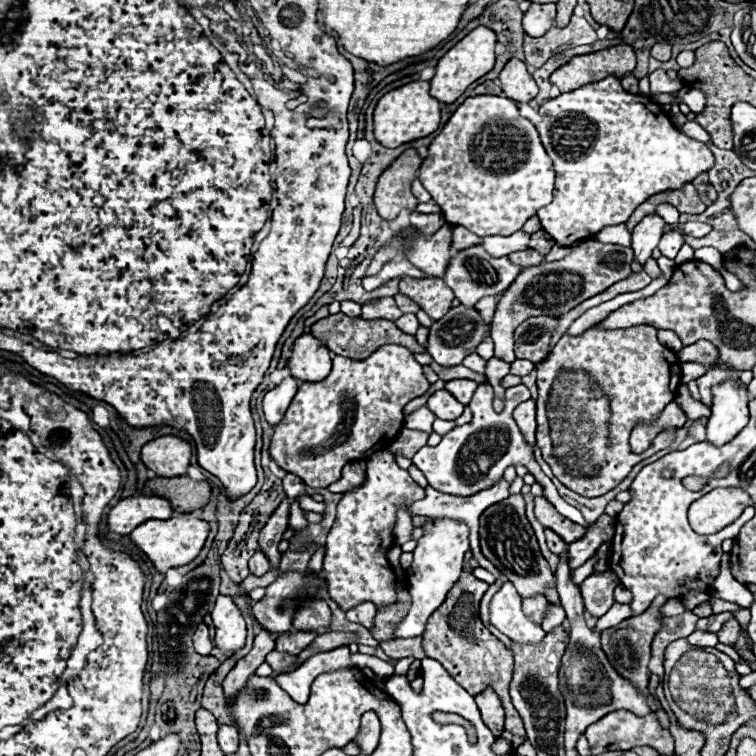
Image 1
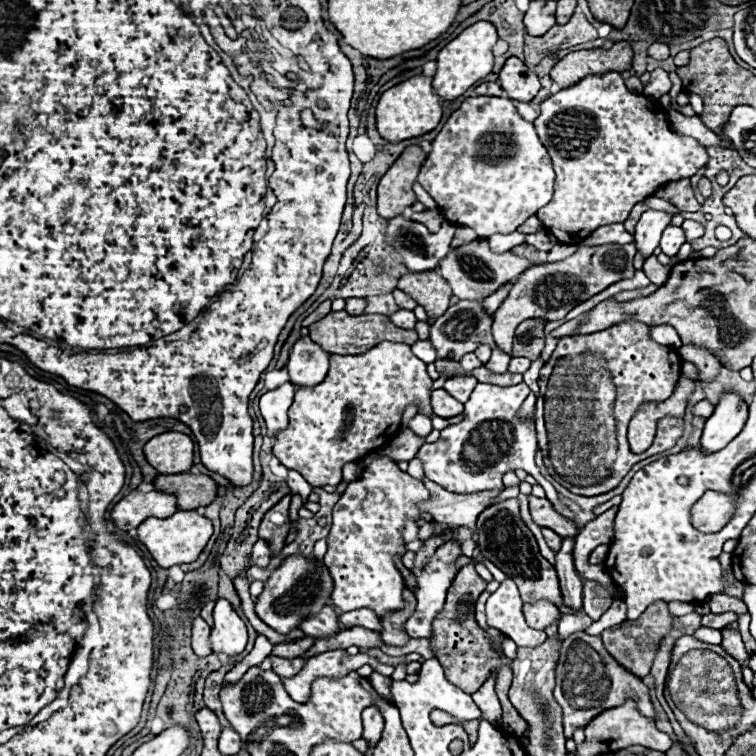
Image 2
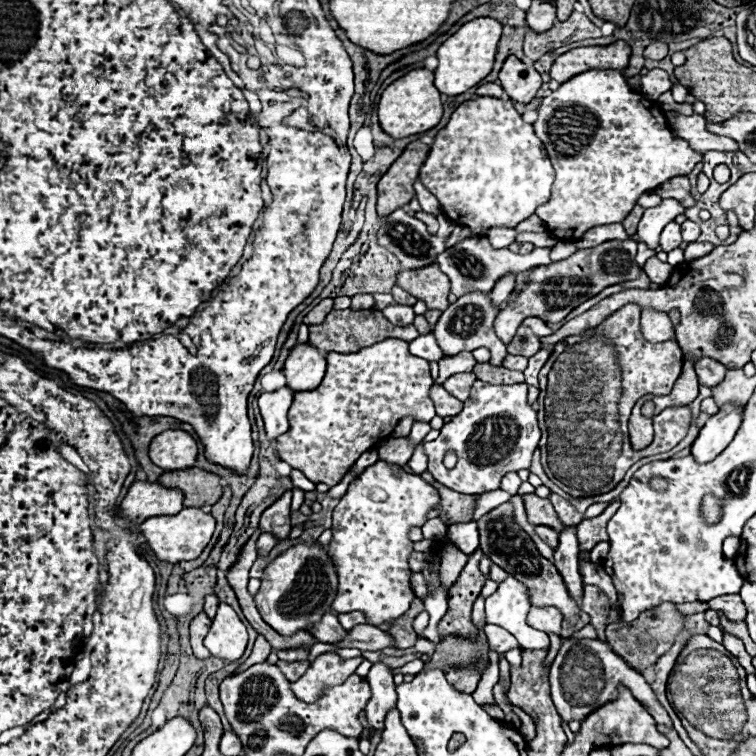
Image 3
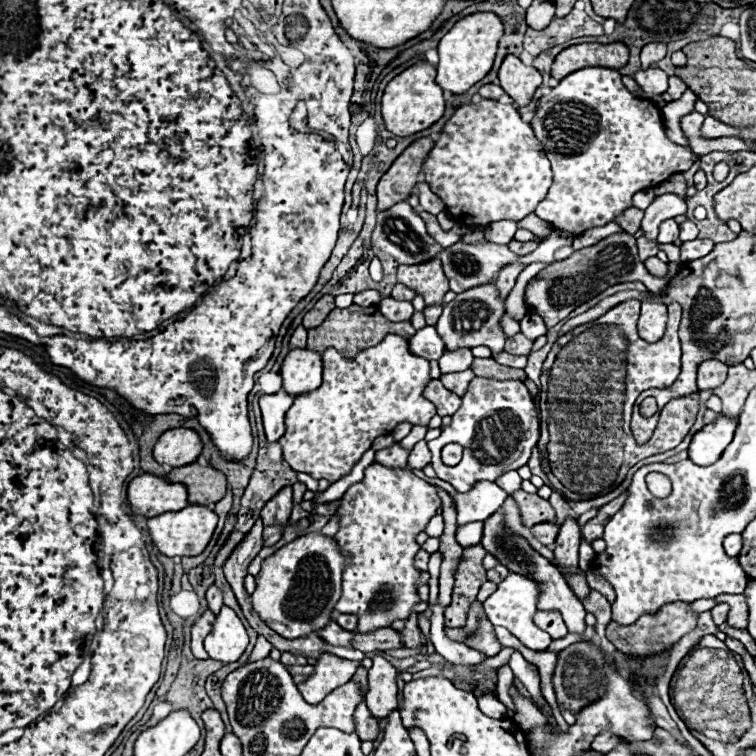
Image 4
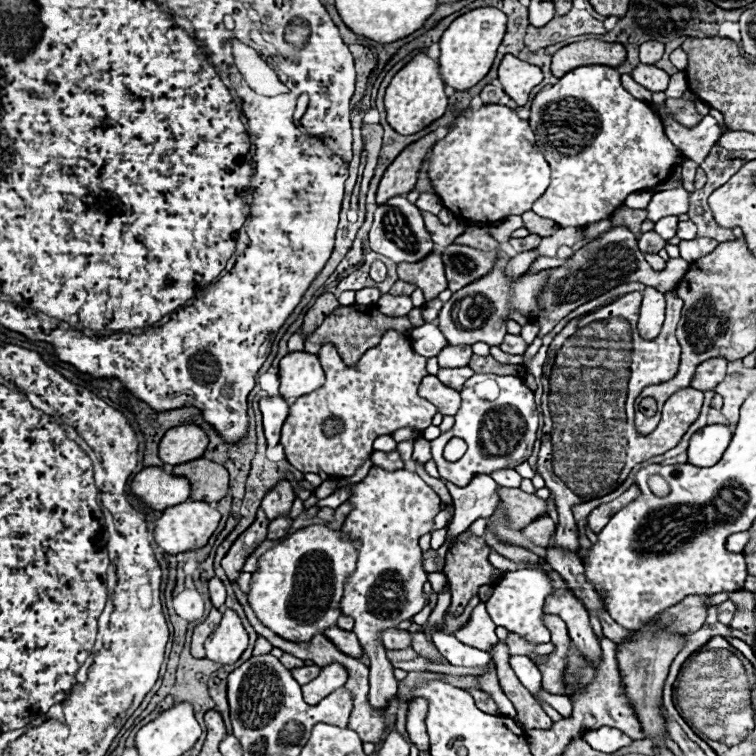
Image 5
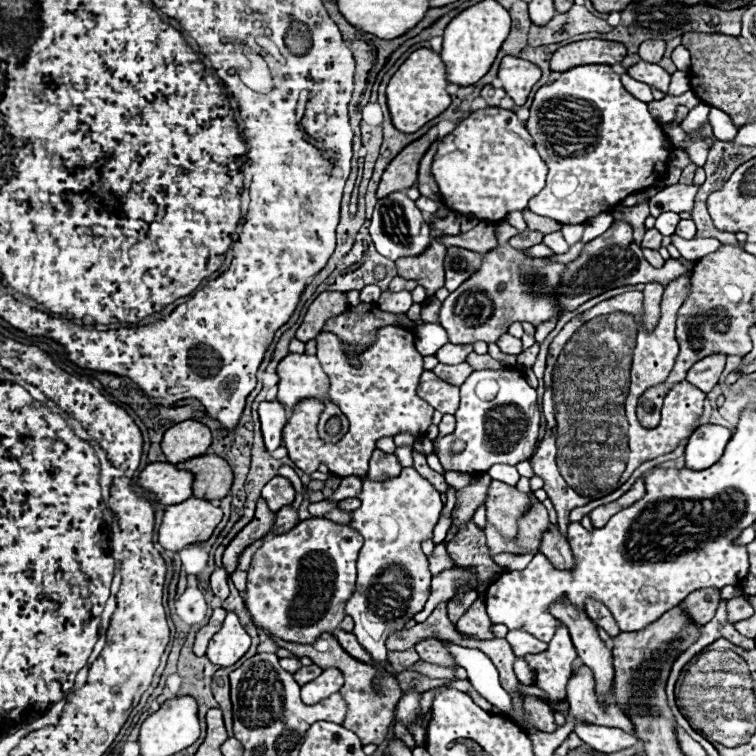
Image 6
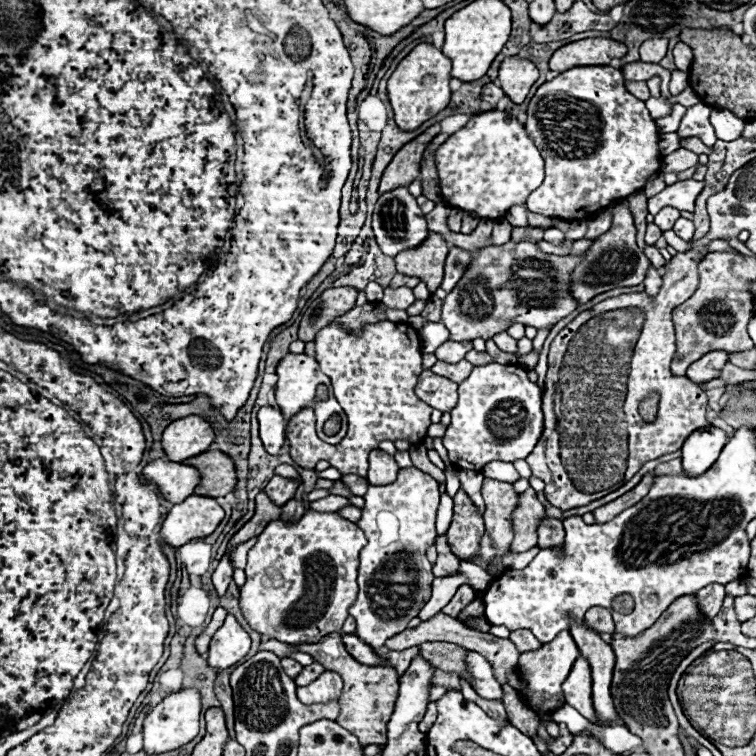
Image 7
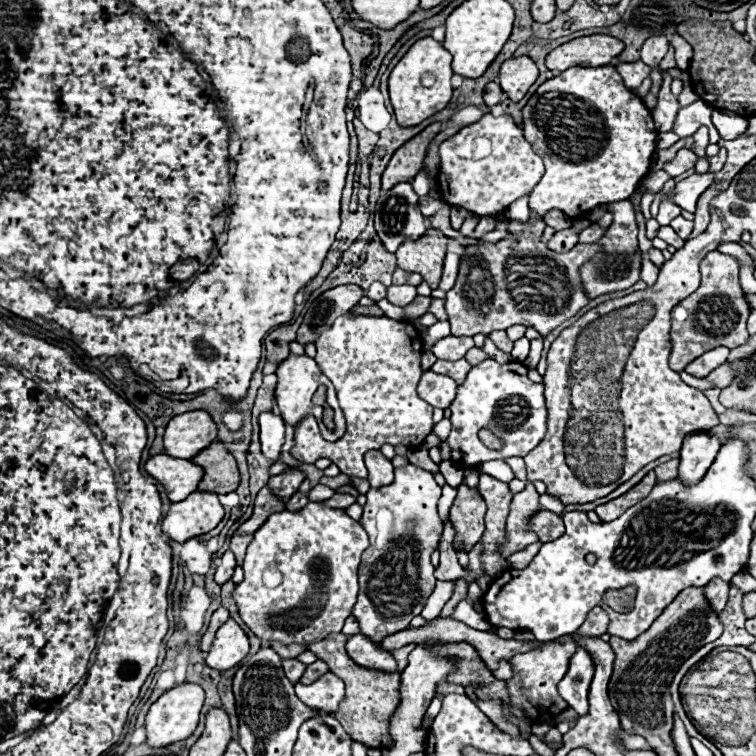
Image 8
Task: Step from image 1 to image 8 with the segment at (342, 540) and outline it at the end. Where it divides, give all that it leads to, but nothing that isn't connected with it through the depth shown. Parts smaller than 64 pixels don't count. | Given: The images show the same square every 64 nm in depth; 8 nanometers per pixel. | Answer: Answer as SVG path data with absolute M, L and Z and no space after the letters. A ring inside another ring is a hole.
M404 466L396 468L396 480L390 486L382 486L378 490L370 488L366 494L364 514L362 514L362 528L370 536L370 546L362 554L360 564L360 594L358 602L352 608L352 616L360 624L360 632L370 638L374 644L380 644L382 638L396 634L398 630L406 630L410 626L410 620L418 616L428 600L428 596L434 590L436 578L434 578L434 566L430 564L430 554L436 550L440 534L442 534L442 522L438 518L438 498L442 488L436 484L434 476L418 466Z

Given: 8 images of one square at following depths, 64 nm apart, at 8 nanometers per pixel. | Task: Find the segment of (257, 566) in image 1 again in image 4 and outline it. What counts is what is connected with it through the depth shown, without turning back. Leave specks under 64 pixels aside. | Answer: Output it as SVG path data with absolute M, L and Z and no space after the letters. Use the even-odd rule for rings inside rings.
M266 526L262 538L264 538L264 546L274 546L282 538L282 526Z

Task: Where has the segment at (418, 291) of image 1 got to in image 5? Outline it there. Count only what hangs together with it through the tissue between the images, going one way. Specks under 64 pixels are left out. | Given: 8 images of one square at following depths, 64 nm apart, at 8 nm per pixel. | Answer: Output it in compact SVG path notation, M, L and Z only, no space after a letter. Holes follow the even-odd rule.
M436 250L420 262L400 262L398 264L398 278L420 288L424 292L426 302L438 298L438 294L446 290L442 256Z

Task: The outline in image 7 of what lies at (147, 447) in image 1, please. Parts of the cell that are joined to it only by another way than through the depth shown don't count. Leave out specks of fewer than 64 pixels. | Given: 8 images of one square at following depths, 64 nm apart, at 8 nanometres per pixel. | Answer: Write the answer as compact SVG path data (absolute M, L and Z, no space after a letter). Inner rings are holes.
M186 416L174 420L164 430L162 438L164 452L172 462L182 462L186 458L192 458L194 454L202 454L202 450L208 450L212 442L214 442L214 430L200 416Z

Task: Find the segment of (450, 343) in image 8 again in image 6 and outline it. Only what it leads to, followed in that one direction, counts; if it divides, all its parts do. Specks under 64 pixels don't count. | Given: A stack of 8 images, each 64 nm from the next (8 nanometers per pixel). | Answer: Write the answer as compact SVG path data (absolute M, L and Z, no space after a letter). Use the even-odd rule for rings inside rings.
M444 344L436 352L436 358L440 362L446 362L450 366L456 366L458 362L466 362L466 358L468 358L470 352L472 352L472 346L470 344Z

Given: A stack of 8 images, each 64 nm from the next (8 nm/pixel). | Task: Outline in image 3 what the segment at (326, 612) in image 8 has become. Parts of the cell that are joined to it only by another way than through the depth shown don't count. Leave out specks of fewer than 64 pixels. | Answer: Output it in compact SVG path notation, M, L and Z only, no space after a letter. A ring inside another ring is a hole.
M298 544L274 562L268 564L262 576L260 592L254 596L262 620L282 636L292 636L298 630L306 630L310 624L320 622L322 614L330 610L336 598L338 578L328 558L326 548L314 544Z

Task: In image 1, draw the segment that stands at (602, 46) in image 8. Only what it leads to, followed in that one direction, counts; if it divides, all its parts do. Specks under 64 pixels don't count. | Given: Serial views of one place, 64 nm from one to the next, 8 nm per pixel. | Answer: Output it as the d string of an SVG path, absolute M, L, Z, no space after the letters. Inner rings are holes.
M618 44L600 52L592 52L586 56L576 56L568 64L560 66L552 72L550 82L560 88L560 92L576 90L578 86L586 86L590 82L598 82L608 76L622 78L632 72L636 66L636 56L632 46Z

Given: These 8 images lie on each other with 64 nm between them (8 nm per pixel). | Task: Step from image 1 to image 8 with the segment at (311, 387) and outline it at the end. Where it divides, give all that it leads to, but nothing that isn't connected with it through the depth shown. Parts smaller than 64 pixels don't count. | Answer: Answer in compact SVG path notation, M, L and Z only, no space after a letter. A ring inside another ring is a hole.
M344 314L334 320L334 324L322 332L316 340L316 356L320 370L332 380L340 408L346 416L346 434L338 442L326 442L320 436L317 420L312 414L307 414L294 428L294 446L290 454L302 462L302 464L314 464L318 458L328 458L332 464L340 468L346 476L358 476L366 478L366 466L364 466L364 454L368 450L378 450L382 444L404 444L408 448L416 448L424 442L424 438L432 432L432 406L428 402L422 402L422 398L416 394L418 378L422 376L420 368L420 356L422 356L422 338L420 332L408 324L408 322L396 322L392 318L370 318L370 316L356 316Z

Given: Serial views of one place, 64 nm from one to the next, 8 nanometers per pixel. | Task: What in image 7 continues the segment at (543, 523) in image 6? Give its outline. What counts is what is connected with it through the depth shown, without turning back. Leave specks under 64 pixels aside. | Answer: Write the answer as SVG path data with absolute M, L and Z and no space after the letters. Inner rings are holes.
M528 488L520 494L520 504L512 514L512 528L514 528L514 542L510 552L526 552L538 544L538 522L542 522L544 506L538 502L536 492Z

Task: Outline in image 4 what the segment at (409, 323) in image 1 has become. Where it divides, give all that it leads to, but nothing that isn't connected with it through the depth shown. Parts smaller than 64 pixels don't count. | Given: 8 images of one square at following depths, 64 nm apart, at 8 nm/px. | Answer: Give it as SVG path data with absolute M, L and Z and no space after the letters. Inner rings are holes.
M394 298L380 300L378 308L384 314L384 318L388 318L390 322L408 322L414 314L414 308L410 302L402 302L402 300L394 300Z

